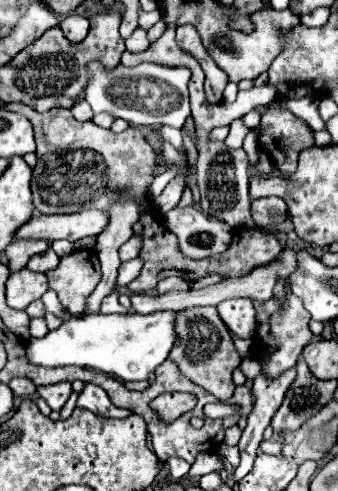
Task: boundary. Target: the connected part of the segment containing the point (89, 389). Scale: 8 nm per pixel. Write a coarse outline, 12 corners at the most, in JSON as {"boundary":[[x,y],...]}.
{"boundary":[[86,384],[76,406],[104,418],[126,418],[130,410],[116,408],[96,384]]}

